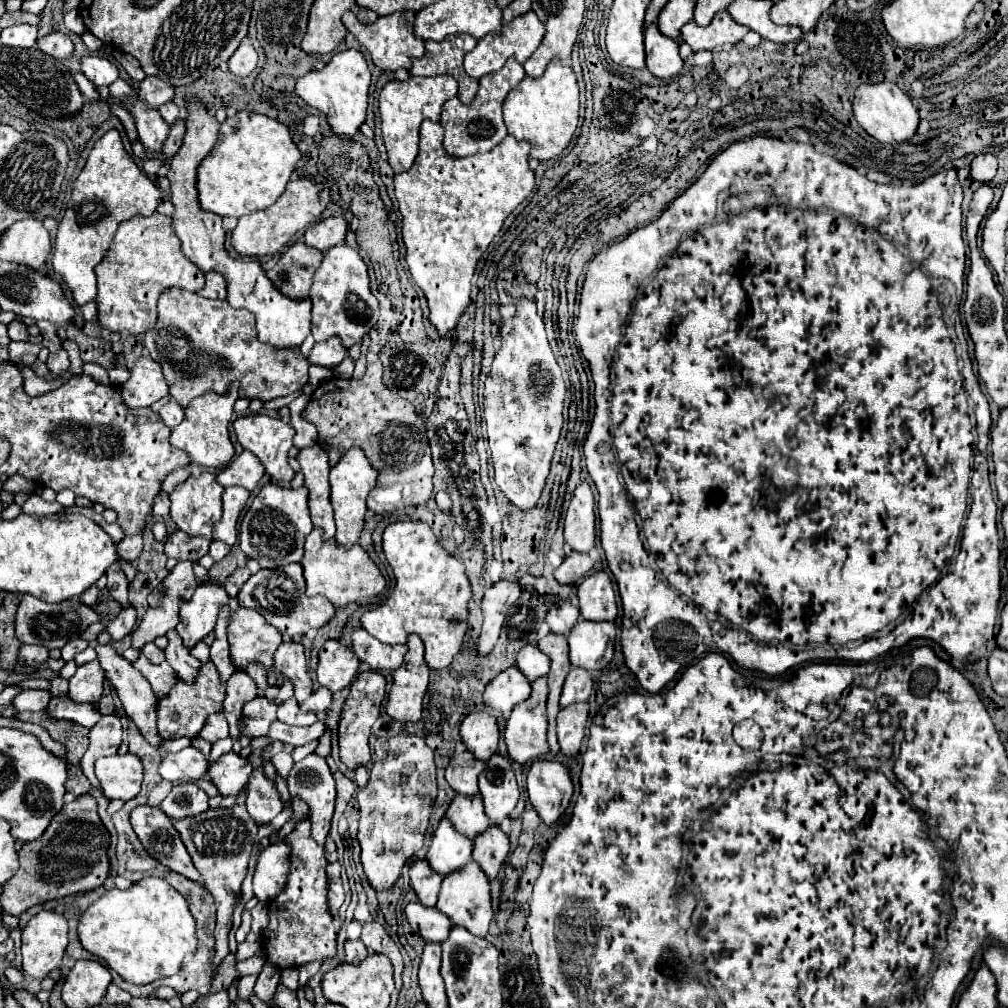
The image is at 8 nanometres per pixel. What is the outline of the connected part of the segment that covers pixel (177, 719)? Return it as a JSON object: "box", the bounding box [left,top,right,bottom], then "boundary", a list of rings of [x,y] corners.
{"box":[158,661,226,739],"boundary":[[[206,661],[200,665],[200,671],[196,673],[194,683],[184,683],[184,679],[178,679],[172,691],[158,699],[158,731],[164,739],[176,739],[176,737],[196,737],[200,733],[200,727],[204,727],[208,715],[220,713],[222,703],[226,697],[226,683],[220,681],[218,669],[212,661]]]}

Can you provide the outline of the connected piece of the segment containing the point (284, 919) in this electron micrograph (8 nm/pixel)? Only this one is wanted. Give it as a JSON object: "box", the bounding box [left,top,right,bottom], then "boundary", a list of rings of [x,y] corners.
{"box":[262,821,336,969],"boundary":[[[300,821],[296,829],[284,839],[292,847],[290,873],[286,889],[272,899],[270,925],[262,933],[266,959],[280,969],[298,969],[312,961],[326,961],[336,957],[336,929],[328,911],[328,877],[326,877],[326,853],[312,835],[310,823]]]}

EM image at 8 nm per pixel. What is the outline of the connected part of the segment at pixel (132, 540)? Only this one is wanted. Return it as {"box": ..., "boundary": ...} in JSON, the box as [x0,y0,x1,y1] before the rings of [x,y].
{"box":[118,535,142,561],"boundary":[[[136,535],[136,537],[124,537],[118,543],[118,555],[128,559],[128,561],[138,559],[140,553],[142,553],[142,537],[140,535]]]}

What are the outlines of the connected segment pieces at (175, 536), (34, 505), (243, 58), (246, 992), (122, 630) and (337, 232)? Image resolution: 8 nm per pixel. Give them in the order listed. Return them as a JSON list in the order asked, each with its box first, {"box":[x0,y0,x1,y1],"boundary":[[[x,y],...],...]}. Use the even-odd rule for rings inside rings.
[{"box":[164,531,208,561],"boundary":[[[174,531],[166,537],[164,553],[176,561],[198,561],[202,555],[208,553],[208,539],[204,537],[190,537],[184,531]]]},{"box":[22,493,64,516],"boundary":[[[30,493],[30,497],[22,506],[22,510],[30,515],[47,516],[54,513],[62,513],[64,507],[58,502],[46,502],[35,493]]]},{"box":[228,37,258,77],"boundary":[[[246,37],[240,47],[236,49],[236,53],[232,55],[232,59],[228,61],[228,69],[238,75],[238,77],[246,77],[250,75],[254,69],[256,69],[256,63],[258,63],[258,53],[256,49],[252,47],[250,39]]]},{"box":[238,975,258,1001],"boundary":[[[244,975],[244,977],[240,979],[240,983],[238,983],[238,997],[240,997],[242,1001],[246,1001],[246,999],[254,993],[256,977],[258,977],[258,975]]]},{"box":[108,607,136,641],"boundary":[[[126,607],[110,621],[108,633],[114,641],[122,641],[126,635],[132,633],[134,625],[136,625],[136,611],[134,611],[134,607]]]},{"box":[304,217,348,251],"boundary":[[[328,217],[308,227],[304,233],[304,241],[310,247],[328,251],[334,245],[344,243],[346,233],[348,233],[348,221],[344,217]]]}]

